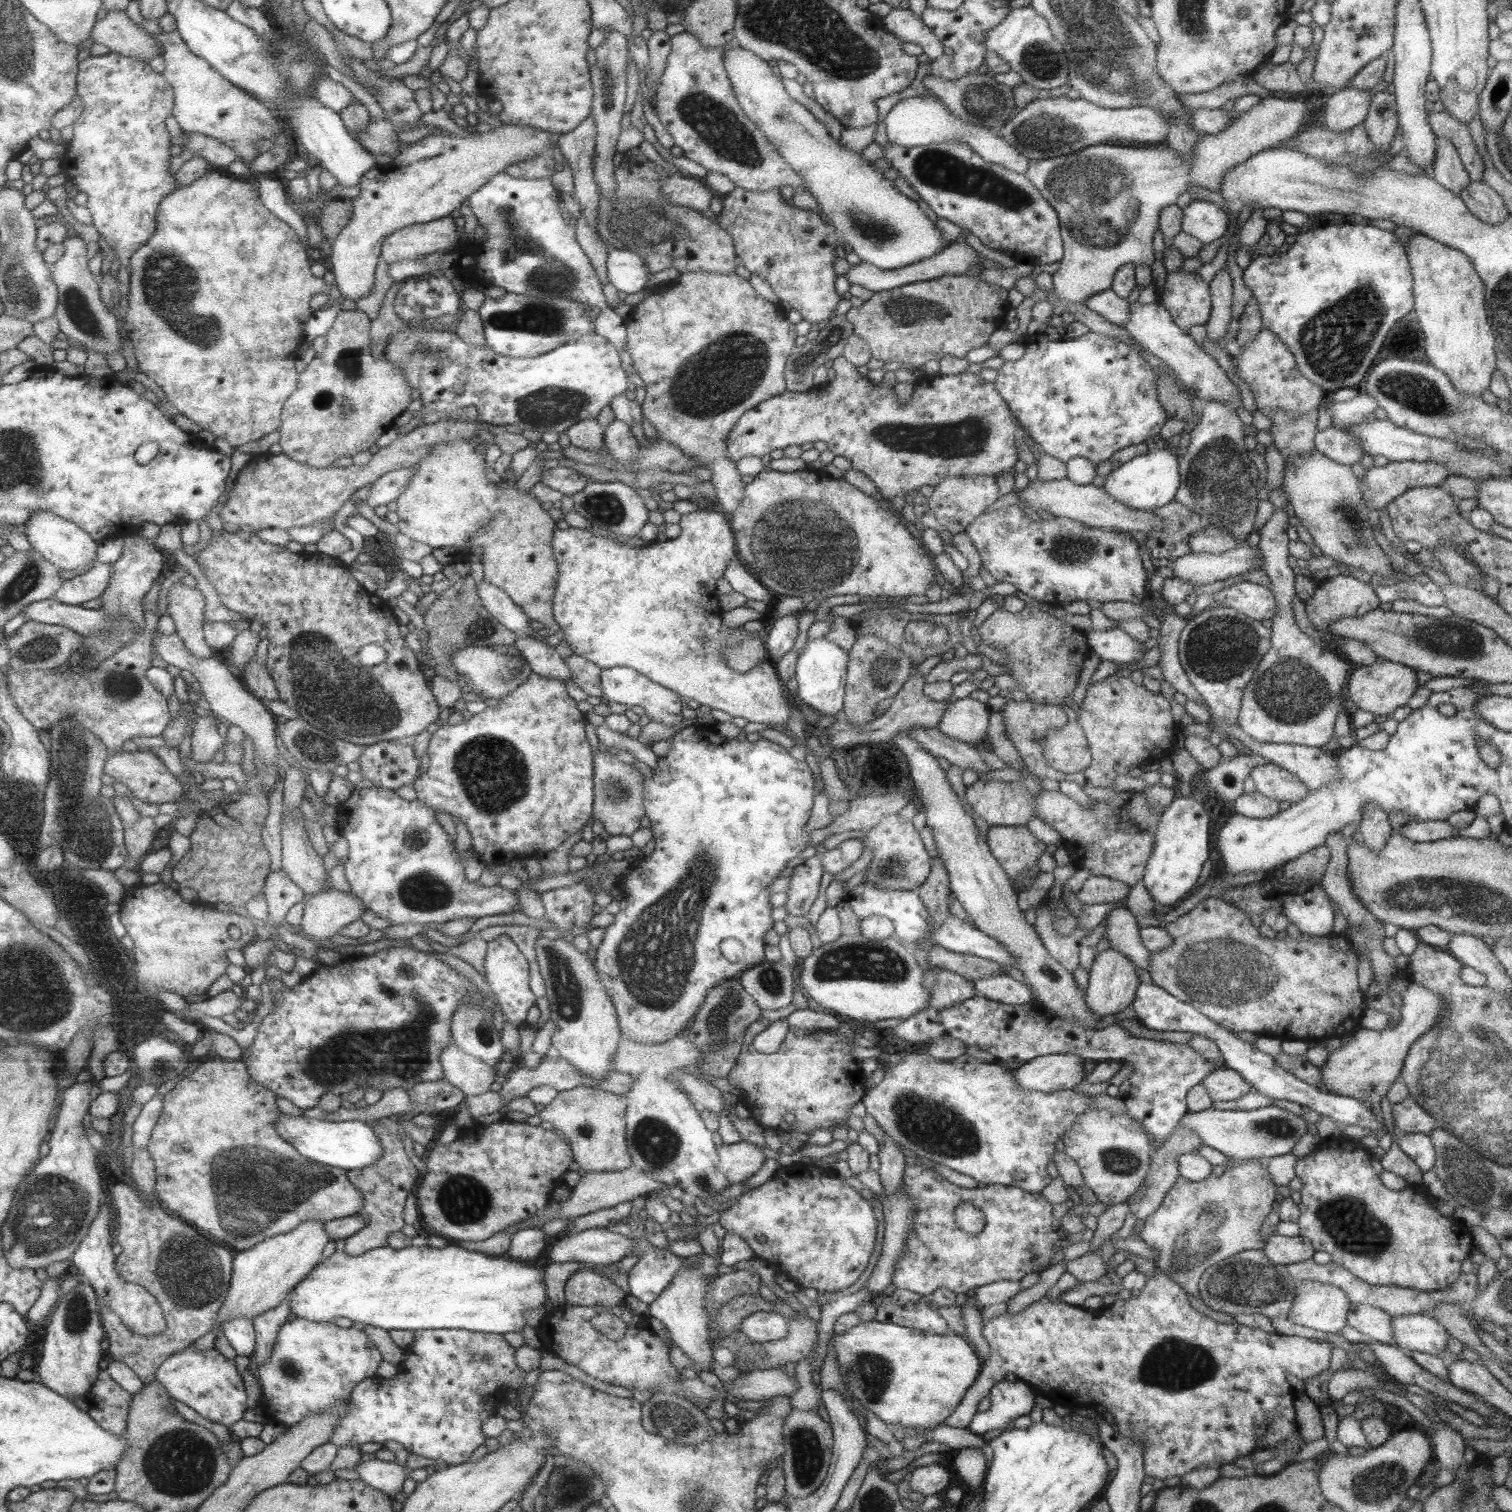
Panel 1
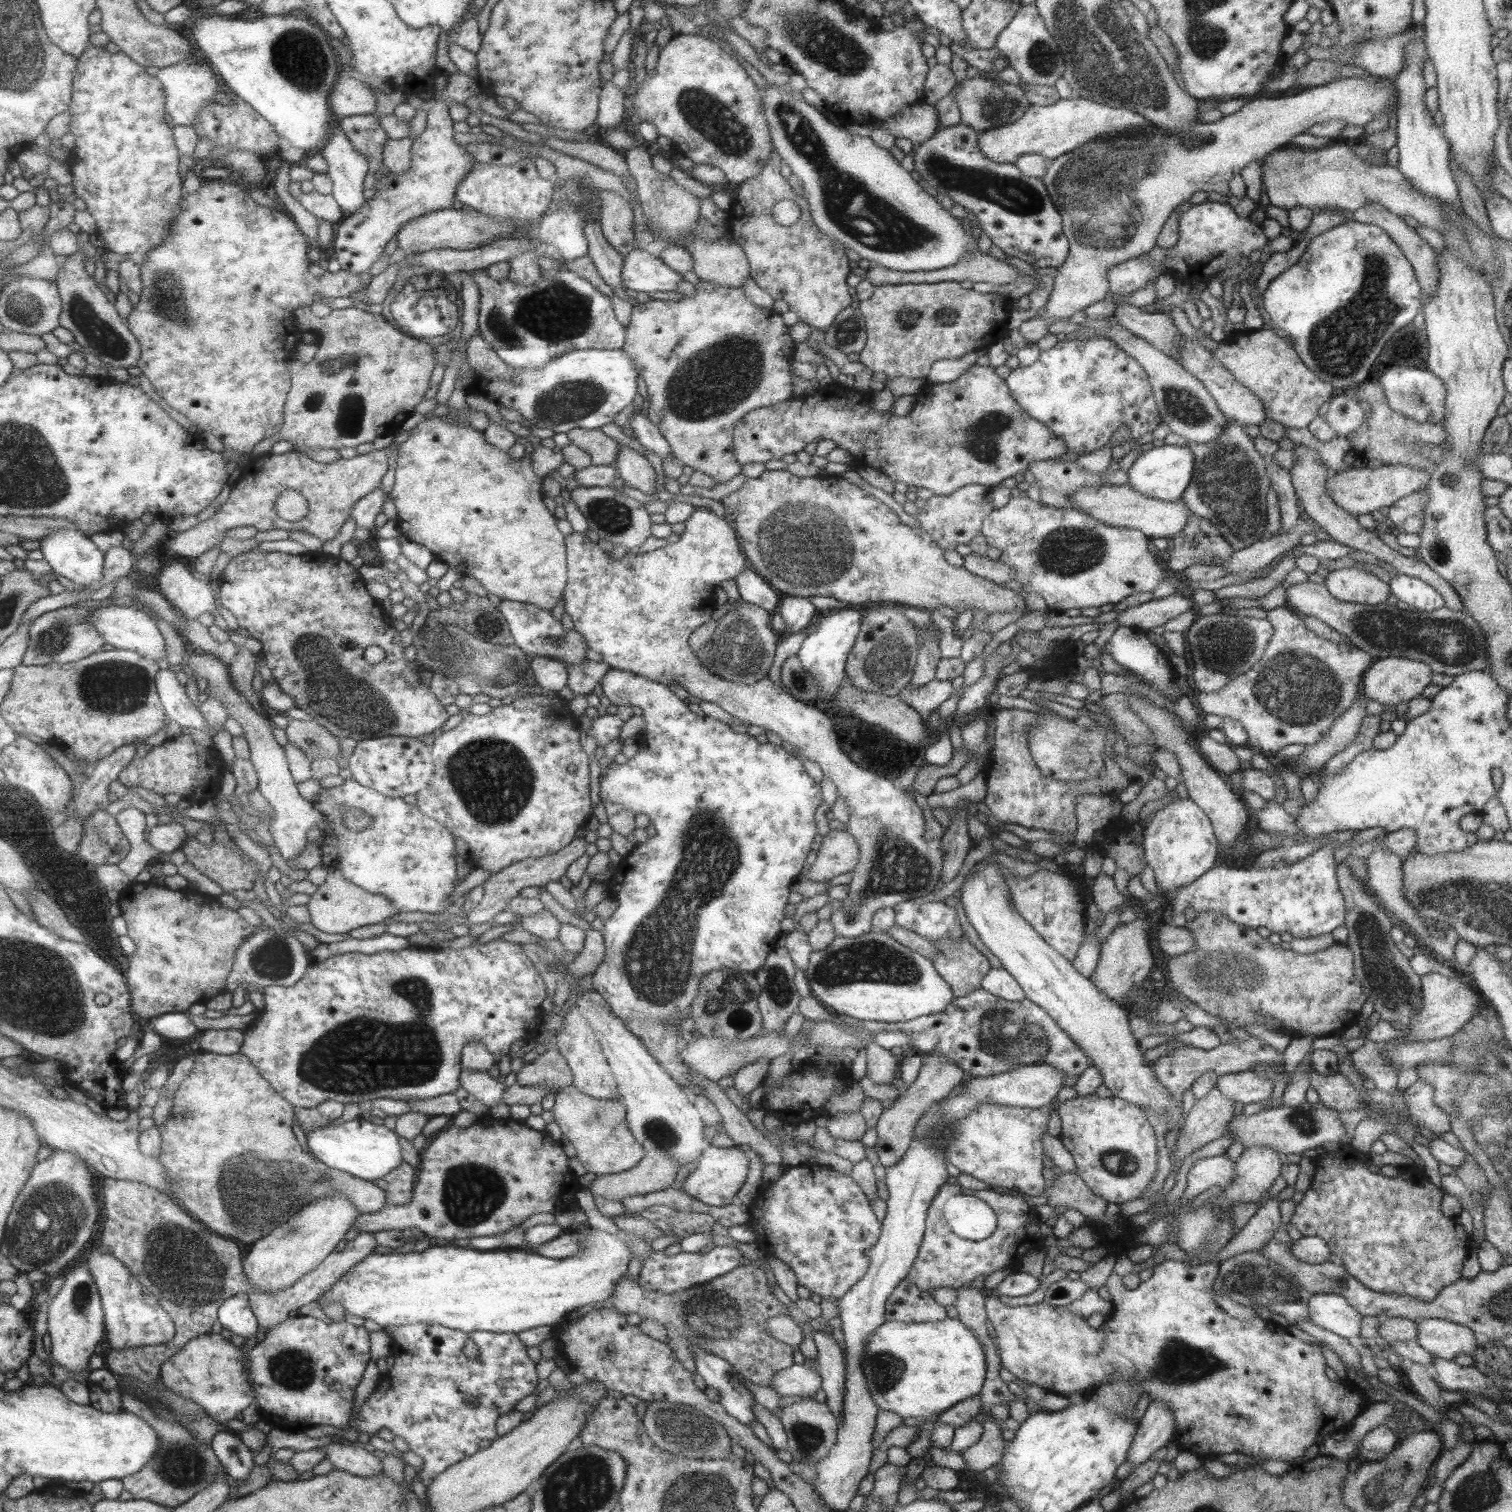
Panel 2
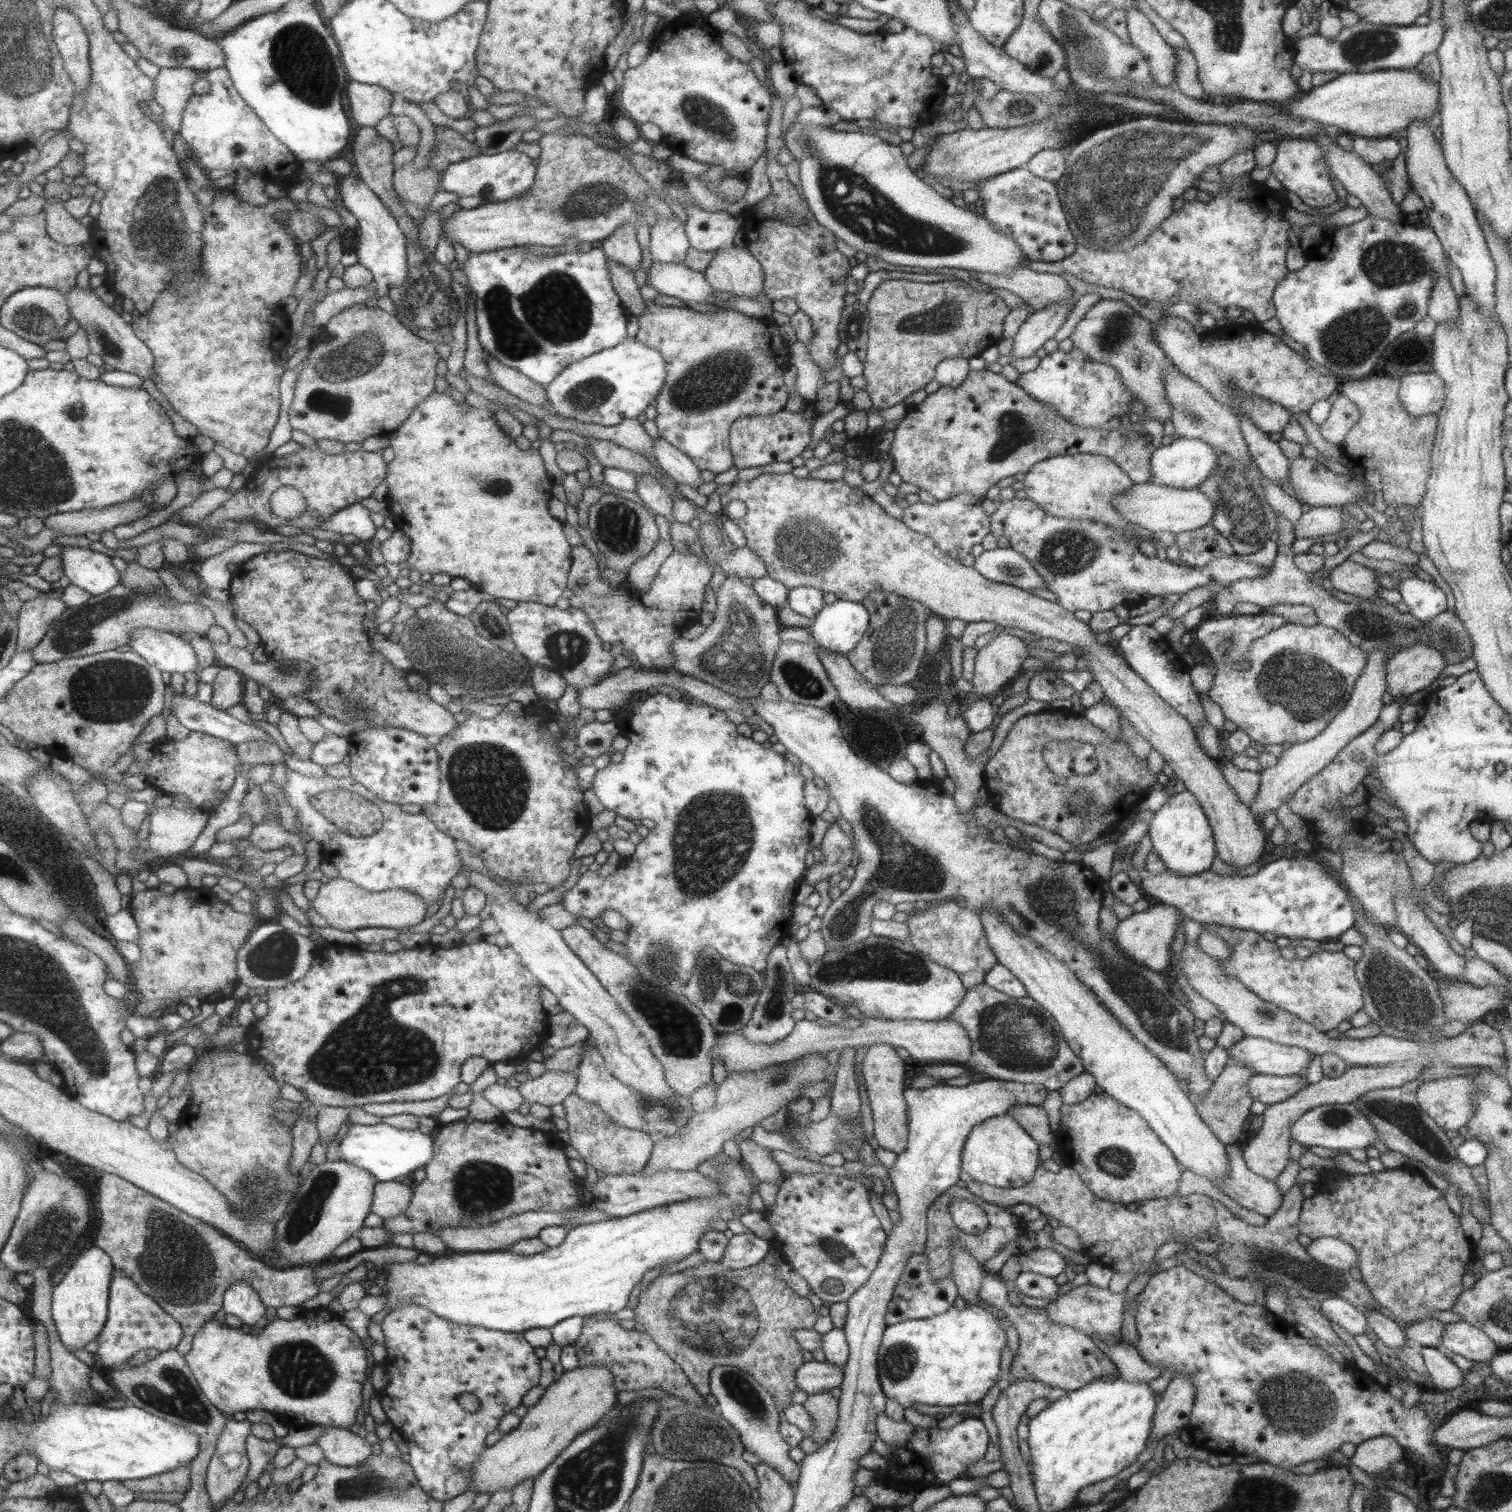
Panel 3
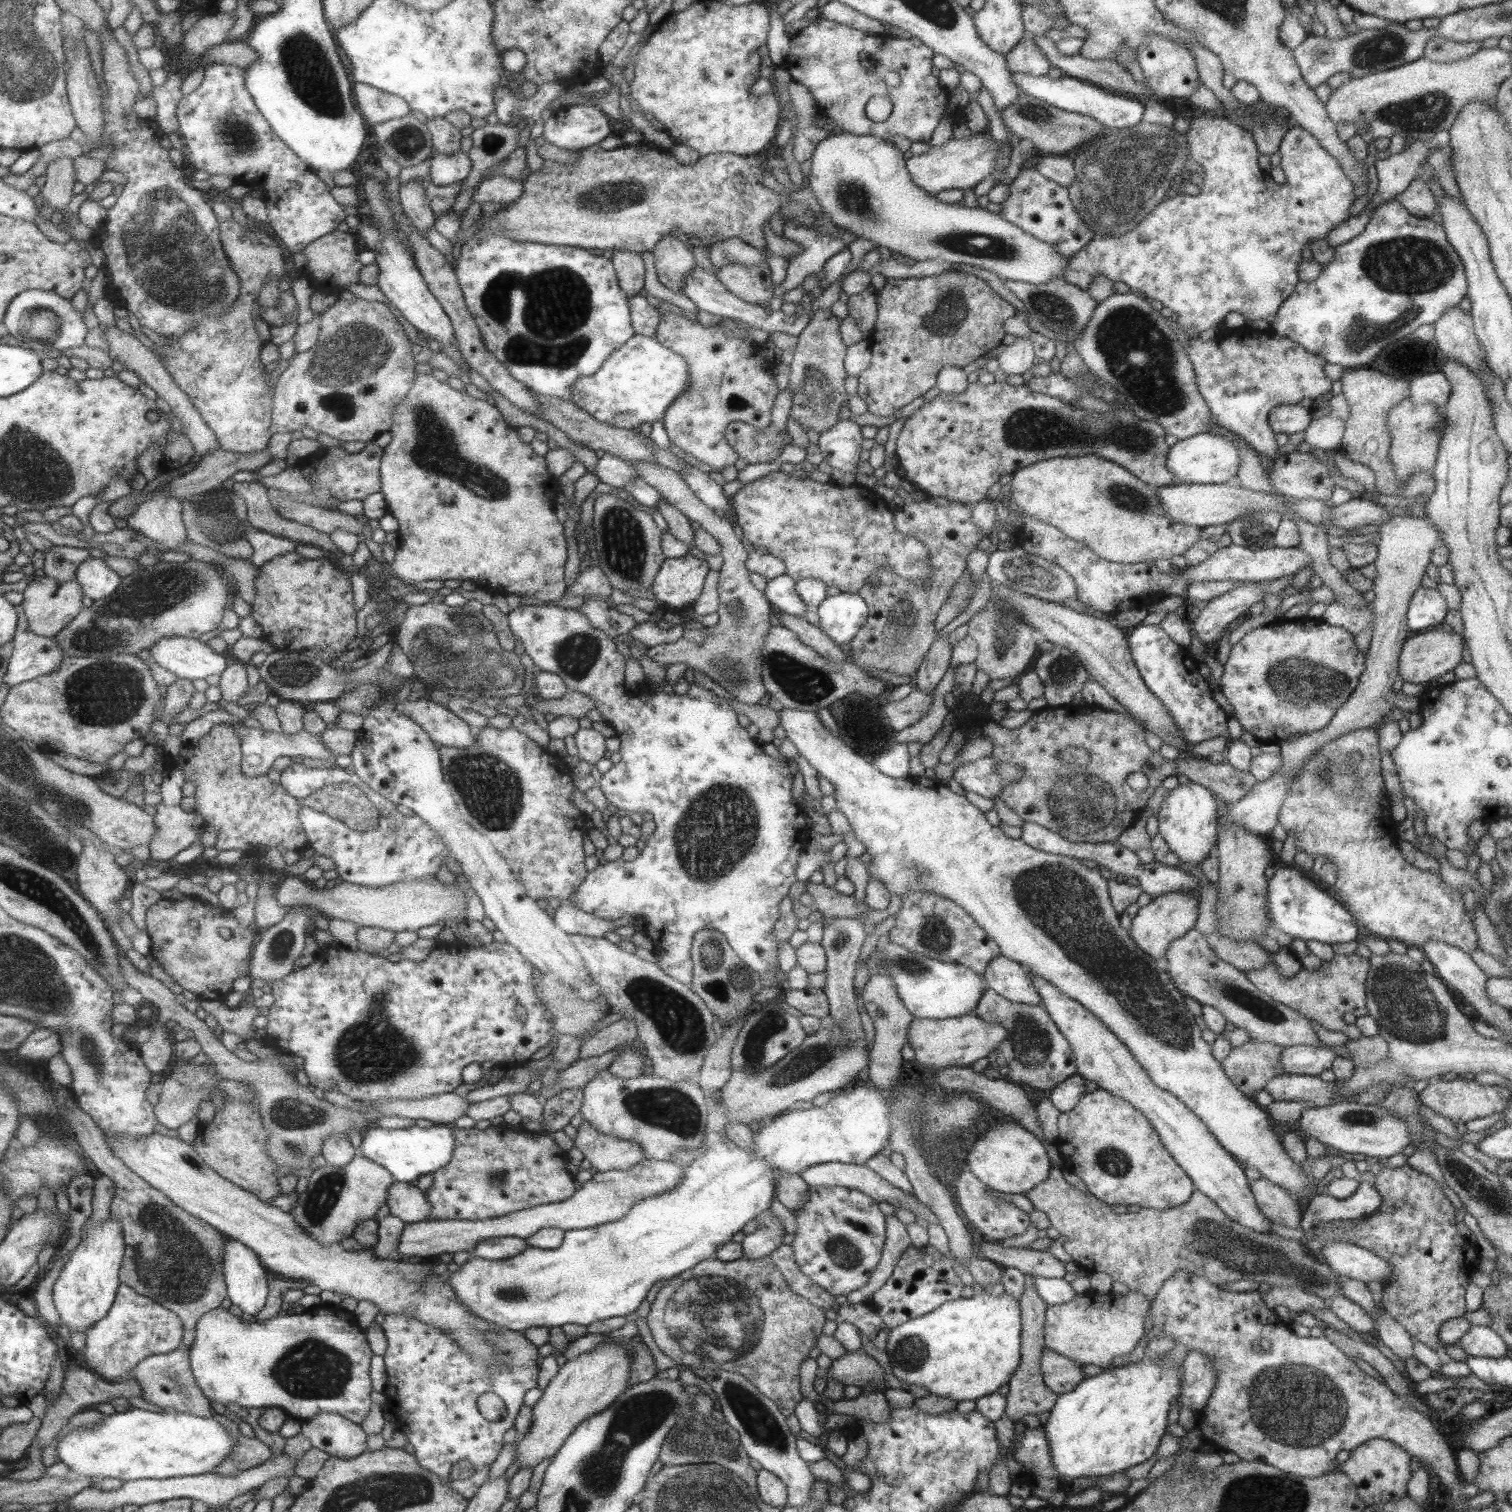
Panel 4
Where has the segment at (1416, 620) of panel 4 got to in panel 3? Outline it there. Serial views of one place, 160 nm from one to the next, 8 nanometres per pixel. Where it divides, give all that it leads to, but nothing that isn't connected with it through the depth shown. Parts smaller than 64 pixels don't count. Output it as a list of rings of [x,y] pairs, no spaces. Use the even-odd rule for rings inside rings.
[[[1403,576],[1396,582],[1396,589],[1408,607],[1408,613],[1415,619],[1430,621],[1447,608],[1445,594],[1433,582],[1423,581],[1416,576]]]

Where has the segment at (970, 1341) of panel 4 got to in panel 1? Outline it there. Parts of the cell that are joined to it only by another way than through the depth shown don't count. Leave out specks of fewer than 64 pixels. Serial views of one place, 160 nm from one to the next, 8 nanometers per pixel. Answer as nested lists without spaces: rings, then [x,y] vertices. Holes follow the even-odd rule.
[[[873,1320],[833,1334],[832,1345],[849,1395],[885,1424],[897,1424],[906,1430],[932,1428],[945,1422],[983,1363],[974,1347],[950,1328],[944,1334],[933,1334]]]

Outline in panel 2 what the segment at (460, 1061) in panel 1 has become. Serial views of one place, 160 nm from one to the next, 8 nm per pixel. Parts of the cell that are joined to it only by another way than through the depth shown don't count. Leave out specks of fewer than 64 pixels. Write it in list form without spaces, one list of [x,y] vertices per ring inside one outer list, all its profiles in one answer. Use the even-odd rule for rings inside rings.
[[[463,1066],[460,1086],[490,1107],[500,1103],[500,1096],[505,1088],[502,1080],[491,1071],[478,1071]]]

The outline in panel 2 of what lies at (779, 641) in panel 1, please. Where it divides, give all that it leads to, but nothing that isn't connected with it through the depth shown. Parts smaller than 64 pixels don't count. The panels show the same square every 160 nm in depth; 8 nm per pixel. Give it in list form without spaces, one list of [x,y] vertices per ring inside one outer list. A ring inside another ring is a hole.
[[[787,595],[780,600],[777,606],[785,623],[784,631],[779,634],[781,639],[792,633],[799,633],[810,620],[814,620],[815,616],[819,615],[818,609],[813,607],[812,603],[809,603],[807,596]]]

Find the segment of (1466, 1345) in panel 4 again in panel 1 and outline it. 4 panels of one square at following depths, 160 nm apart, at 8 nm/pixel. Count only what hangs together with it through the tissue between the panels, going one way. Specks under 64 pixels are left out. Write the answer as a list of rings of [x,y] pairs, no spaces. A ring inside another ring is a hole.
[[[1404,1314],[1390,1317],[1392,1344],[1400,1350],[1437,1355],[1446,1349],[1449,1334],[1429,1314]]]

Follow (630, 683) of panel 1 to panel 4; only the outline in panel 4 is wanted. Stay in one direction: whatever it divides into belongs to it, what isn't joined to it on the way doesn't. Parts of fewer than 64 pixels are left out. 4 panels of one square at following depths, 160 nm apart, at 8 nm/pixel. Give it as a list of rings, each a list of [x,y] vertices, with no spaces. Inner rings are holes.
[[[519,605],[506,614],[509,631],[514,637],[521,641],[525,654],[529,656],[536,670],[555,674],[561,678],[568,691],[576,691],[589,696],[593,700],[594,708],[599,712],[603,721],[611,727],[617,738],[620,740],[618,753],[621,759],[618,763],[612,764],[601,780],[597,782],[597,787],[605,796],[606,802],[611,810],[624,810],[629,815],[637,812],[640,815],[643,812],[652,814],[652,821],[655,823],[654,831],[648,836],[648,839],[640,845],[638,855],[634,861],[623,861],[621,858],[606,861],[599,864],[586,874],[581,884],[576,888],[572,897],[568,898],[568,904],[577,907],[583,912],[593,915],[595,918],[607,920],[618,919],[623,916],[631,916],[632,919],[643,919],[642,932],[652,942],[653,953],[657,957],[656,965],[661,972],[669,975],[671,978],[689,986],[692,979],[692,960],[690,959],[690,948],[692,945],[693,935],[703,929],[713,928],[718,930],[727,941],[727,944],[733,949],[733,952],[741,959],[741,962],[751,970],[758,972],[760,975],[768,970],[772,970],[777,963],[776,940],[774,939],[773,926],[779,919],[779,901],[787,896],[789,886],[795,882],[795,869],[798,863],[799,855],[803,852],[812,835],[802,807],[791,799],[792,779],[789,778],[789,768],[784,760],[769,757],[763,753],[761,744],[747,735],[747,731],[737,722],[737,714],[729,708],[727,702],[718,698],[709,690],[703,690],[699,686],[689,684],[688,694],[678,696],[672,693],[653,691],[651,696],[642,697],[638,694],[630,694],[624,686],[624,667],[625,658],[617,652],[613,637],[609,637],[605,632],[598,628],[593,628],[587,617],[582,615],[574,608],[563,608],[553,605]]]

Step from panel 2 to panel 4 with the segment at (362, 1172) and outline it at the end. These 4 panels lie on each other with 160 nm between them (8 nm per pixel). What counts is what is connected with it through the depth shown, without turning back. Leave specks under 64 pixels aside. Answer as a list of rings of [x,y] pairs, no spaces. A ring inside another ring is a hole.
[[[434,1124],[430,1128],[415,1125],[397,1130],[373,1126],[363,1134],[359,1150],[369,1160],[385,1167],[398,1182],[416,1184],[422,1176],[433,1174],[452,1163],[453,1152],[457,1150],[457,1132],[452,1124]]]

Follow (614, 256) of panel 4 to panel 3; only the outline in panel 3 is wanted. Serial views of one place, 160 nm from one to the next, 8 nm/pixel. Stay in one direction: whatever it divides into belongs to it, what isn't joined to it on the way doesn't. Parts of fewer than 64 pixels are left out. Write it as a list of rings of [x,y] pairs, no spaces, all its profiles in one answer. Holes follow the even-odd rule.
[[[623,224],[599,243],[606,258],[626,266],[631,272],[639,268],[641,250],[636,240],[636,230],[631,224]]]

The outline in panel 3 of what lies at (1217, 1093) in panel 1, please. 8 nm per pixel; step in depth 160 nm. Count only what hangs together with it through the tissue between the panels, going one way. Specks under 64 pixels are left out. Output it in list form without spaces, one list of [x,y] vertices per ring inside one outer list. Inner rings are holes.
[[[1254,1074],[1248,1078],[1246,1087],[1252,1101],[1259,1100],[1265,1105],[1272,1105],[1285,1100],[1304,1086],[1298,1083],[1297,1075]]]

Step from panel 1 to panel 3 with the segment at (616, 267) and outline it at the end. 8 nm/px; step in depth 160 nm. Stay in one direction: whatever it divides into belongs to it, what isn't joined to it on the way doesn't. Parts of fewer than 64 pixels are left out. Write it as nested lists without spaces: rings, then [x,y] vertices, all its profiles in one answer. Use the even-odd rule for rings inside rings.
[[[652,260],[645,278],[645,284],[661,295],[674,297],[683,302],[693,301],[695,303],[712,304],[715,301],[713,289],[706,281],[704,274],[689,270],[683,263],[657,263]]]

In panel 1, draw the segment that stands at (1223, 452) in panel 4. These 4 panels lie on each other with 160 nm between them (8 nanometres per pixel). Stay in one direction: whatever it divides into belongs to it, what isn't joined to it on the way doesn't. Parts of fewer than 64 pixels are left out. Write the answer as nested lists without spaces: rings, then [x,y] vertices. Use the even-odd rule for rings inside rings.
[[[1164,448],[1147,451],[1131,458],[1129,461],[1115,464],[1113,469],[1104,476],[1101,488],[1117,502],[1133,510],[1153,510],[1174,500],[1174,494],[1179,486],[1178,464],[1174,452]]]

